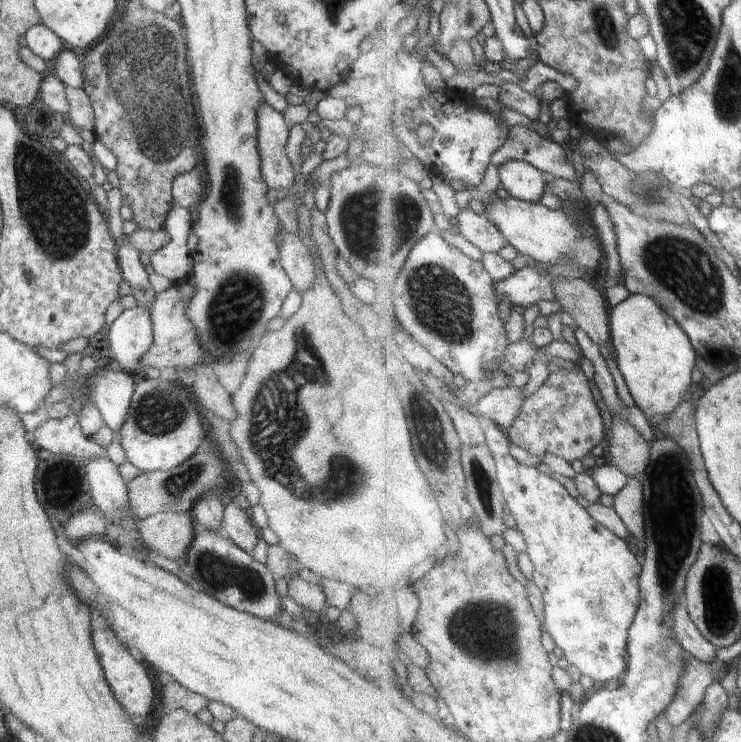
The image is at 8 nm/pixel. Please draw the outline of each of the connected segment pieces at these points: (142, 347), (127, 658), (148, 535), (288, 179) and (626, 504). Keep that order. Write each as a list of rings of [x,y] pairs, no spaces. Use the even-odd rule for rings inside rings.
[[[137,305],[134,308],[128,308],[128,310],[124,310],[124,312],[120,311],[118,318],[116,318],[116,320],[114,320],[114,322],[112,322],[112,324],[109,326],[108,340],[110,341],[111,349],[110,359],[115,361],[115,366],[126,373],[135,375],[137,378],[141,376],[141,372],[138,371],[138,368],[140,368],[140,360],[142,360],[142,356],[148,352],[148,348],[152,346],[153,340],[151,317],[148,308]]]
[[[110,628],[91,632],[92,644],[98,654],[98,661],[104,670],[104,677],[118,703],[131,717],[144,716],[151,712],[154,704],[154,684],[145,664],[133,652],[120,643]]]
[[[156,512],[138,519],[142,542],[164,558],[178,561],[185,557],[194,539],[196,525],[190,512]]]
[[[262,102],[258,104],[256,124],[262,180],[266,182],[270,193],[282,188],[291,189],[296,184],[296,176],[286,156],[289,128],[283,115],[266,102]]]
[[[630,477],[628,486],[615,497],[615,510],[633,536],[645,539],[647,532],[644,509],[645,488],[641,478]]]

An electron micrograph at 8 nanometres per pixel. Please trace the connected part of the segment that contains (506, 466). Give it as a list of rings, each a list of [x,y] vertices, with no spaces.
[[[484,414],[479,416],[479,418],[481,419],[482,428],[484,432],[486,432],[487,444],[490,446],[497,461],[499,480],[504,495],[506,496],[507,504],[509,505],[509,511],[517,522],[516,527],[524,534],[526,543],[529,544],[528,553],[535,565],[534,582],[543,592],[545,612],[548,614],[544,617],[546,630],[554,639],[557,646],[564,652],[571,669],[577,669],[582,675],[587,675],[596,682],[603,682],[605,684],[612,682],[612,680],[621,682],[624,676],[627,675],[628,669],[629,633],[631,632],[632,624],[636,623],[636,616],[639,616],[640,604],[643,602],[643,592],[640,588],[640,576],[643,575],[643,566],[640,564],[640,560],[638,560],[639,556],[636,556],[636,554],[628,548],[628,544],[626,544],[627,541],[624,540],[624,538],[620,538],[620,536],[614,534],[610,528],[606,528],[606,526],[602,526],[600,522],[596,522],[594,516],[592,516],[586,508],[580,506],[577,498],[572,498],[572,494],[566,490],[566,486],[564,486],[562,482],[558,482],[554,476],[550,476],[551,474],[547,469],[543,466],[526,466],[522,461],[518,462],[509,450],[509,446],[512,442],[510,437],[506,434],[506,430],[496,424],[494,420],[490,420],[488,416],[484,416]]]

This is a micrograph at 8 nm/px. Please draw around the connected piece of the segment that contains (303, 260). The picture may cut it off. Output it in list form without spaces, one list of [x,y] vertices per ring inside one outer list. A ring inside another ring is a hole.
[[[283,228],[278,232],[278,258],[295,290],[301,294],[310,290],[316,282],[313,258],[296,233],[288,233]]]

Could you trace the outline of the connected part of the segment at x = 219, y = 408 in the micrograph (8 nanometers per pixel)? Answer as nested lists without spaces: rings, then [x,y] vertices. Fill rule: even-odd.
[[[196,364],[194,368],[194,383],[191,391],[197,396],[199,406],[214,412],[218,418],[232,424],[238,416],[230,392],[220,385],[214,370],[209,364]]]

